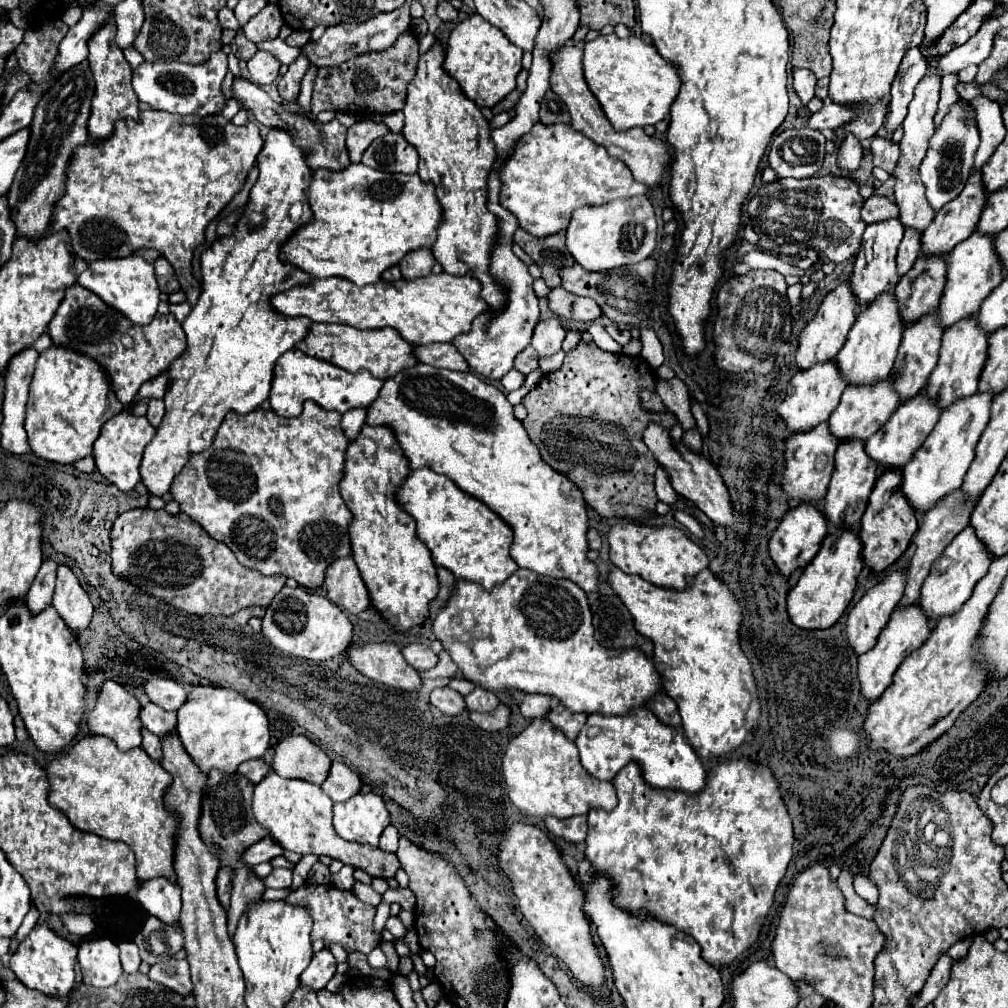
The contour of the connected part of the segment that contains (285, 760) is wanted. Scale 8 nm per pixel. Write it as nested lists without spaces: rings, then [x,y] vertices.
[[[307,736],[283,738],[273,756],[273,772],[281,778],[297,778],[323,784],[331,768],[331,758]]]

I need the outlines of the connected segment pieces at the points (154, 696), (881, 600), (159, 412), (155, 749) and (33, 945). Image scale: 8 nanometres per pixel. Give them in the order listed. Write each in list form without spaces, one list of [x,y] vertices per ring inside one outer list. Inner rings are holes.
[[[153,678],[145,684],[147,698],[167,712],[177,712],[187,700],[187,692],[169,678]]]
[[[893,572],[893,574],[889,574],[883,582],[879,582],[877,586],[873,586],[873,588],[853,606],[853,610],[849,612],[845,634],[847,634],[849,646],[853,648],[853,652],[855,652],[857,656],[865,654],[867,650],[871,650],[871,648],[875,646],[877,636],[879,636],[881,630],[887,626],[887,622],[889,622],[889,618],[891,618],[891,614],[893,614],[897,602],[901,600],[901,590],[905,590],[905,574],[903,574],[903,572]]]
[[[151,400],[151,402],[149,402],[149,410],[147,410],[147,420],[149,420],[155,428],[161,424],[163,414],[165,414],[163,400]]]
[[[143,730],[143,748],[145,748],[145,752],[153,758],[153,760],[161,760],[161,756],[163,756],[163,752],[161,752],[161,740],[155,736],[155,734],[151,734],[149,730]]]
[[[35,926],[31,934],[11,954],[9,966],[15,972],[17,980],[27,988],[39,990],[55,998],[63,998],[75,986],[75,960],[77,960],[77,948],[71,942],[67,942],[65,938],[59,938],[47,926]]]

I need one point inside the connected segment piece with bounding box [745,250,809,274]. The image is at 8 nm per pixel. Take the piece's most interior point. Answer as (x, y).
(757, 260)

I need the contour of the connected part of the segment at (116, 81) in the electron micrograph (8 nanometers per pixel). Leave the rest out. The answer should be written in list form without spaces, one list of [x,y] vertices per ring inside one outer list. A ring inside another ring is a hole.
[[[113,14],[105,20],[105,24],[93,32],[93,36],[87,42],[89,46],[89,68],[95,78],[95,96],[93,96],[93,106],[91,106],[91,118],[89,118],[89,136],[93,140],[103,140],[109,134],[113,134],[113,124],[121,118],[131,118],[139,120],[139,100],[133,94],[133,88],[129,86],[129,74],[131,66],[123,58],[121,48],[115,44],[115,20]]]

